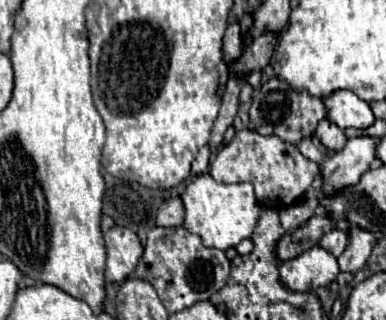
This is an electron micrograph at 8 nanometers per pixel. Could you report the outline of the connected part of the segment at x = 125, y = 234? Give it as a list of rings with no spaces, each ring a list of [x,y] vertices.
[[[119,225],[103,233],[103,241],[107,251],[105,281],[121,283],[135,271],[137,261],[143,255],[143,245],[129,227],[119,227]]]

